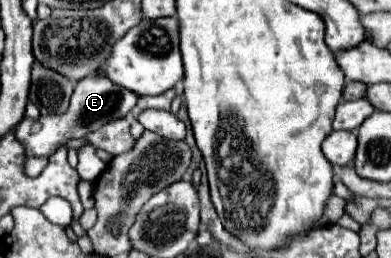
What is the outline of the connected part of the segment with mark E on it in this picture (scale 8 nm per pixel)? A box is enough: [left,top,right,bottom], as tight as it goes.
[16,74,138,156]

